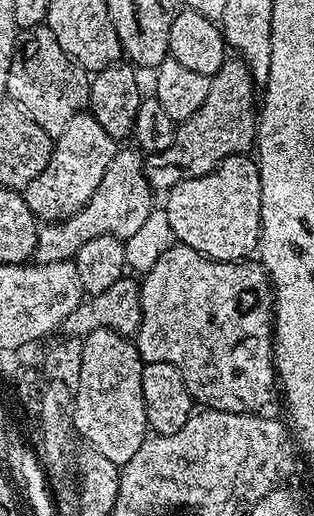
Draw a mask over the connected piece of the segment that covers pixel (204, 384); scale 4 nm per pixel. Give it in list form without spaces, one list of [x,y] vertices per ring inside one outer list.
[[[178,242],[143,277],[140,301],[142,322],[134,343],[145,364],[170,362],[187,380],[193,401],[201,400],[201,405],[213,412],[265,411],[272,395],[277,395],[278,377],[274,359],[274,289],[263,264],[212,260]]]

